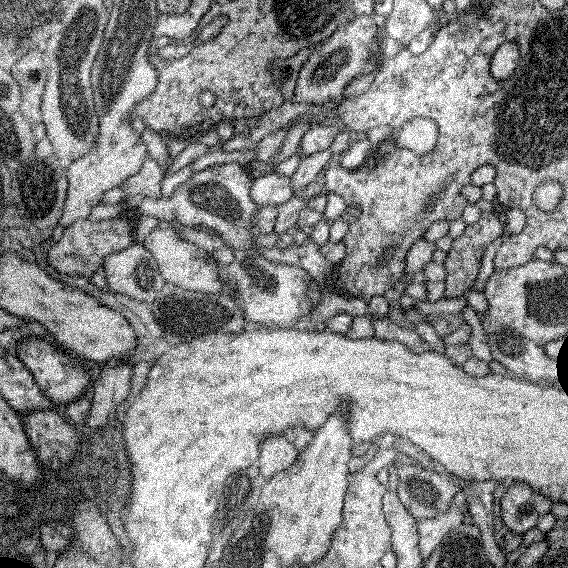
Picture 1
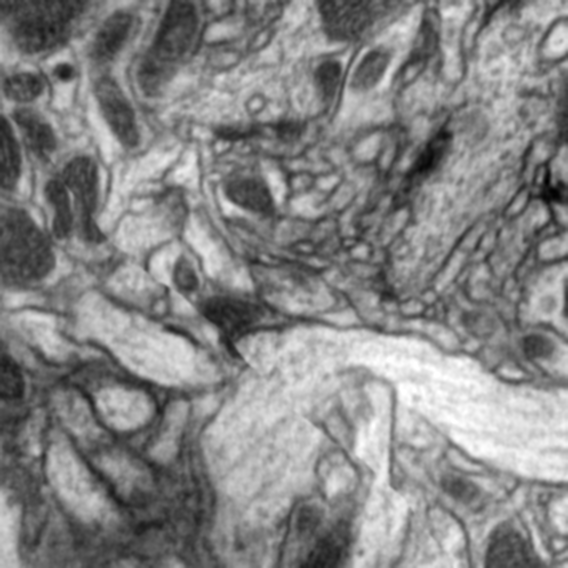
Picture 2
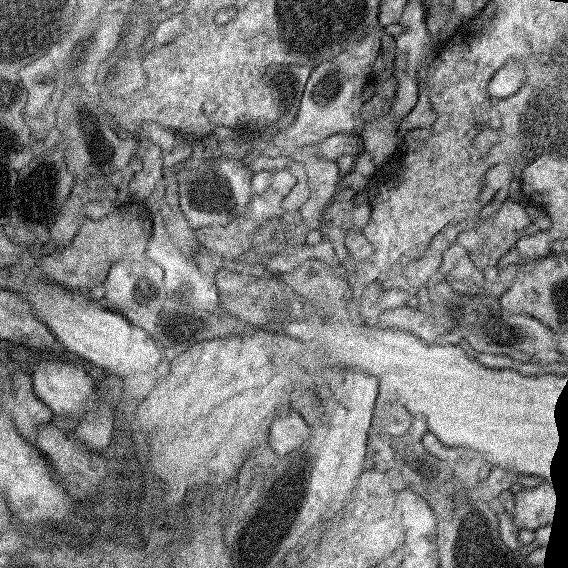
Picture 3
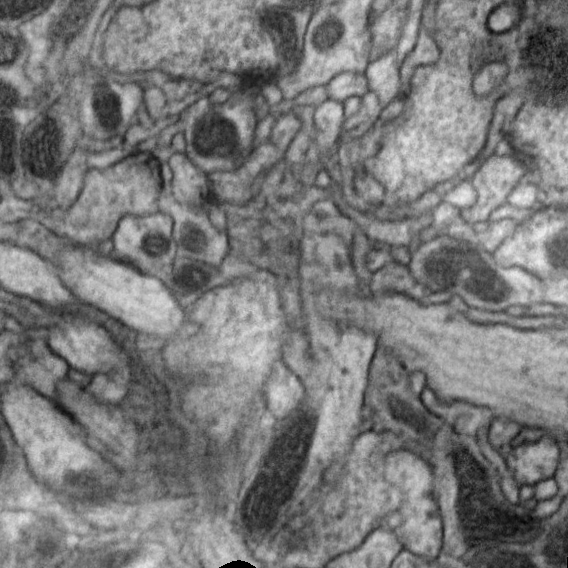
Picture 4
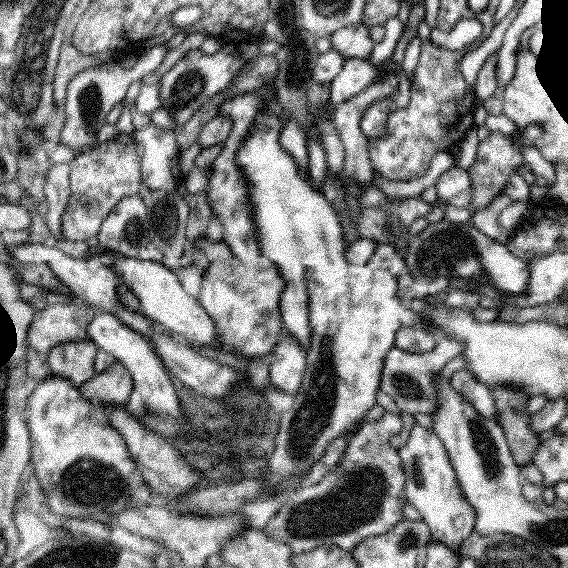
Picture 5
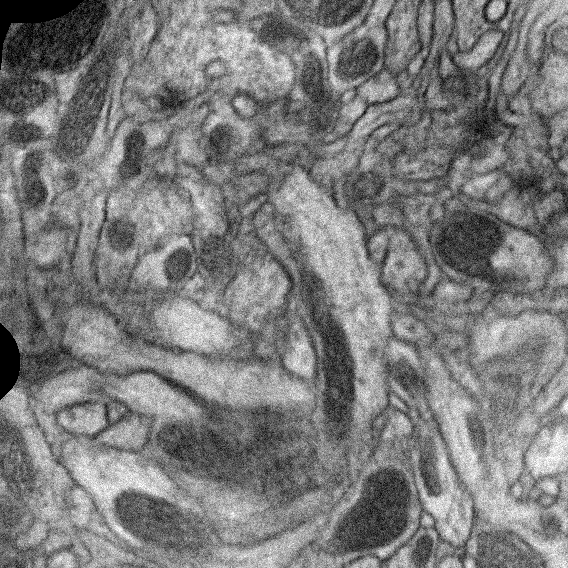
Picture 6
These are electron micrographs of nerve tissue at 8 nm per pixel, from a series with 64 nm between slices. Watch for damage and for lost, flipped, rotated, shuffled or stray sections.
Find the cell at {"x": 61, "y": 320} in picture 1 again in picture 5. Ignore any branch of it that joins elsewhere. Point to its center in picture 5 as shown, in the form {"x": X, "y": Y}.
{"x": 159, "y": 294}

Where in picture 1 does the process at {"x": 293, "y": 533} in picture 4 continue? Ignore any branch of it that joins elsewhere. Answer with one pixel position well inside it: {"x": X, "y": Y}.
{"x": 362, "y": 539}

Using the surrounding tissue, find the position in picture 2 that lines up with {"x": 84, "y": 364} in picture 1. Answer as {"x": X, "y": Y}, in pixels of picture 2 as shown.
{"x": 150, "y": 391}

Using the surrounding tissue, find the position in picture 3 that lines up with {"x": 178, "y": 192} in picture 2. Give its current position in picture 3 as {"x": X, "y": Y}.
{"x": 143, "y": 204}

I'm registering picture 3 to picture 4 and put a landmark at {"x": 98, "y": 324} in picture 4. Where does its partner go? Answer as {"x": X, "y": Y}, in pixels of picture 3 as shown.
{"x": 84, "y": 373}

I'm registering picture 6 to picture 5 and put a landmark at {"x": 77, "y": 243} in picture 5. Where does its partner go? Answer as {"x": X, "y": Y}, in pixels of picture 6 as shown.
{"x": 106, "y": 280}

